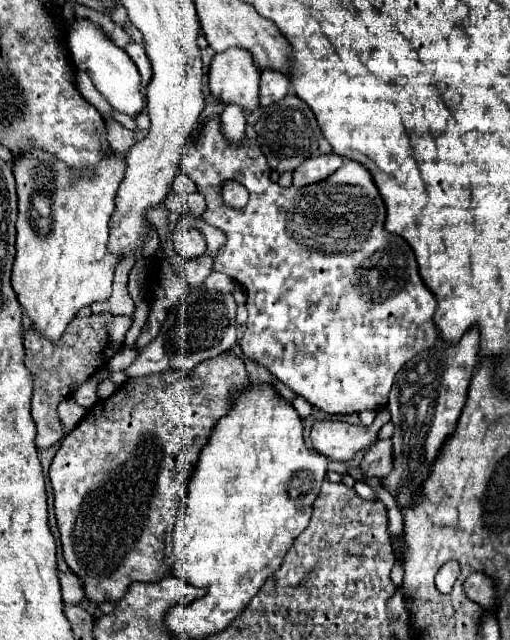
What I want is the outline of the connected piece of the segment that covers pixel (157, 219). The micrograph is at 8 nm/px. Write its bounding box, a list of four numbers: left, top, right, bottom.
[146,207,170,239]

